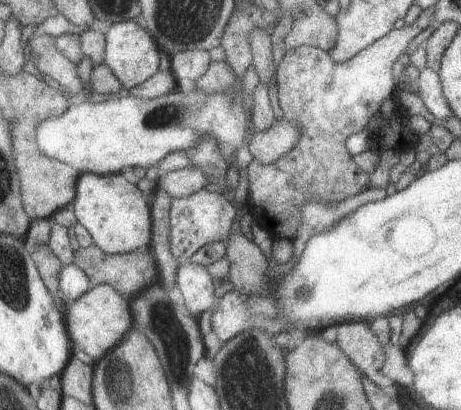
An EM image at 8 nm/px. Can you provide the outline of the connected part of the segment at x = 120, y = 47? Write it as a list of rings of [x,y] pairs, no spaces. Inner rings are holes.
[[[129,20],[129,22],[109,26],[109,30],[107,30],[107,62],[105,64],[115,74],[115,78],[119,78],[119,82],[123,84],[123,90],[131,90],[131,88],[139,86],[141,82],[147,82],[147,78],[151,78],[153,74],[159,72],[159,62],[161,62],[161,56],[159,56],[157,42],[137,22]]]

